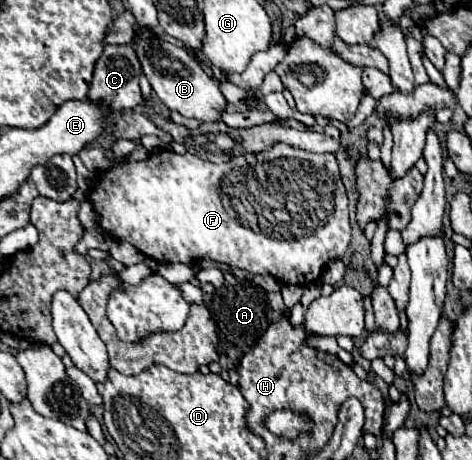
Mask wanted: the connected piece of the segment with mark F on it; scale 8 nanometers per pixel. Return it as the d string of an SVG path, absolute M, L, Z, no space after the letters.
M276 144L274 148L260 154L260 166L256 154L242 154L232 158L226 164L214 164L208 160L202 160L194 154L176 154L172 150L162 150L162 160L156 156L150 156L144 162L124 162L112 166L108 172L102 172L98 176L96 188L90 192L90 202L94 204L96 212L100 214L100 226L112 234L116 240L130 242L138 252L144 256L156 260L156 262L184 262L194 264L202 258L210 258L214 262L228 264L230 268L242 268L250 274L270 274L282 284L296 284L296 286L308 286L320 278L320 272L330 260L342 258L346 254L346 246L350 242L350 224L348 224L348 196L346 188L342 184L342 176L338 170L338 162L334 154L314 154L300 148L292 148L288 144Z

